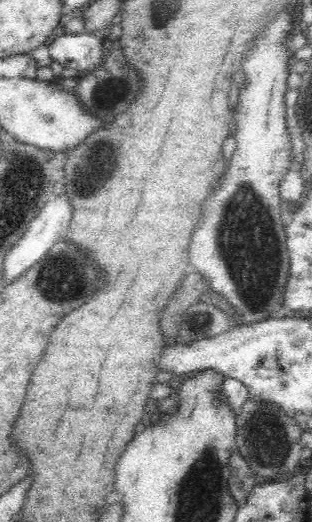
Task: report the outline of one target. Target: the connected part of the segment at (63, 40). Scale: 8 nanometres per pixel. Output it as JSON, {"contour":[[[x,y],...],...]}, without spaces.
{"contour":[[[64,32],[49,42],[47,51],[54,62],[62,64],[65,68],[74,68],[82,75],[102,63],[104,47],[97,33]]]}

